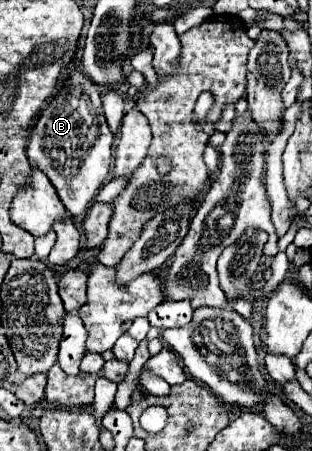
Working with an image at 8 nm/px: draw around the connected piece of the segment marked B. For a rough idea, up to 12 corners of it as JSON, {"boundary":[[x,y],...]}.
{"boundary":[[73,69],[33,127],[27,159],[67,211],[109,175],[101,93]]}

